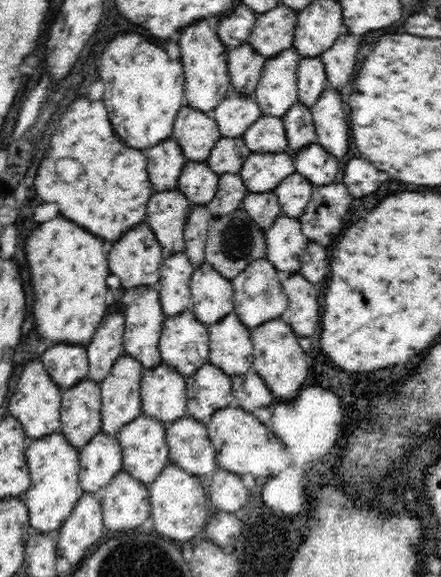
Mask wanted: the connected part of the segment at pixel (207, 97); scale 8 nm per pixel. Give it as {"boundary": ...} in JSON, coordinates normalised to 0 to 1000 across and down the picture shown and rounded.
{"boundary":[[[469,31],[415,49],[404,71],[410,81],[408,104],[420,127],[420,177],[463,194],[481,191],[524,158],[522,121],[517,121],[517,81],[499,69]]]}

